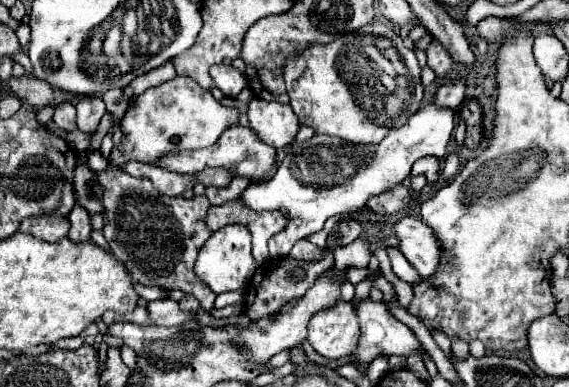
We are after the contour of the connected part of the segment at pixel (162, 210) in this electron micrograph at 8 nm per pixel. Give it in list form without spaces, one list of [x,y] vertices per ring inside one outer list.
[[[109,165],[105,171],[95,173],[97,183],[103,187],[103,235],[109,249],[119,261],[125,263],[133,281],[143,285],[157,285],[167,289],[181,289],[183,293],[197,295],[205,311],[213,309],[215,293],[195,275],[193,267],[203,243],[211,237],[205,225],[207,209],[211,207],[205,195],[185,199],[181,195],[167,197],[159,193],[147,177],[131,177],[119,167]]]

